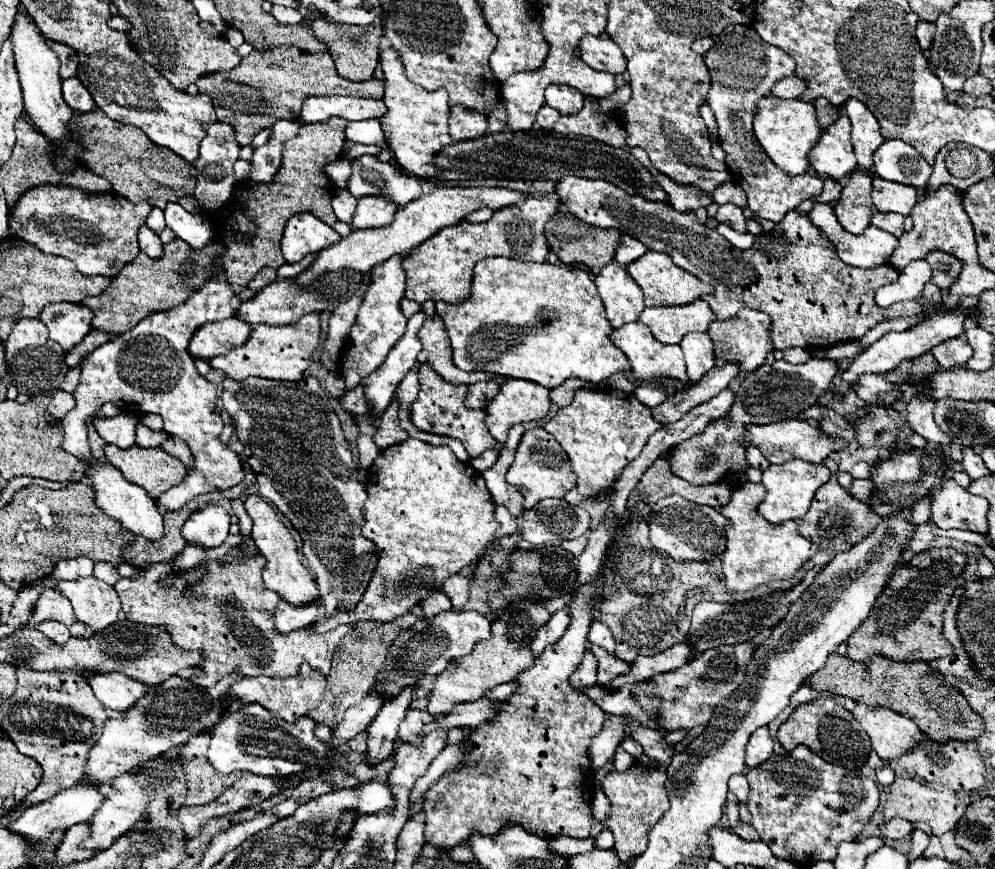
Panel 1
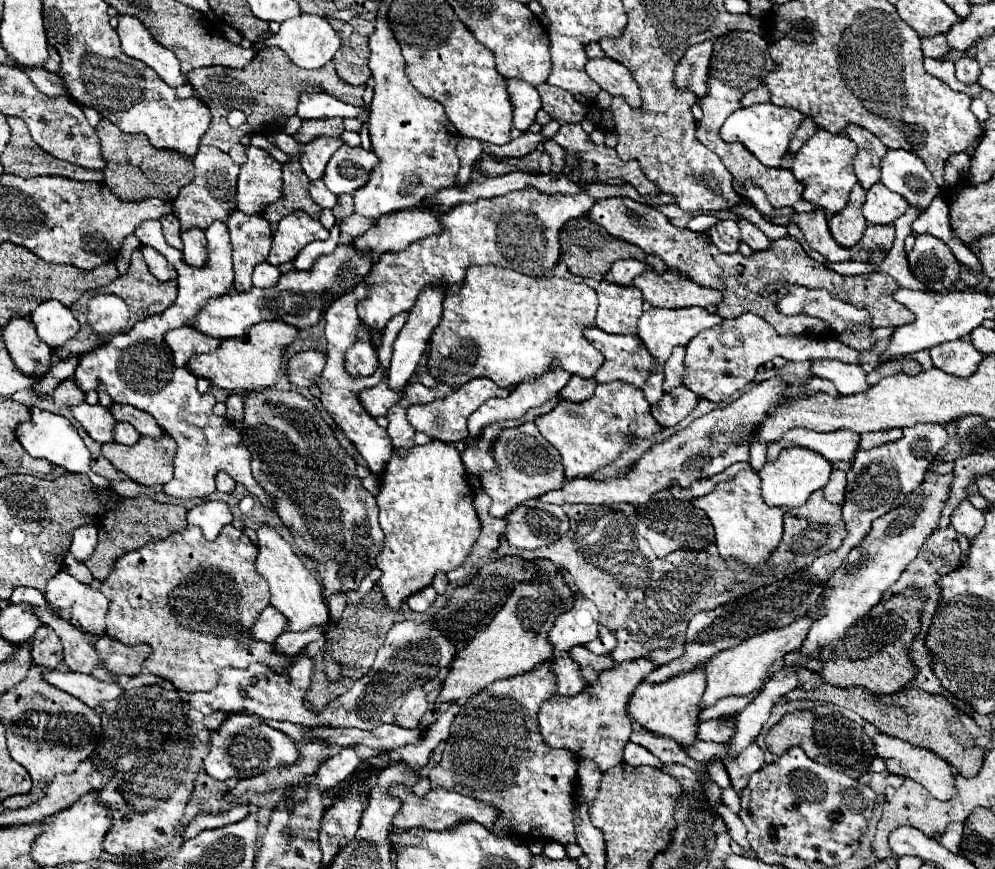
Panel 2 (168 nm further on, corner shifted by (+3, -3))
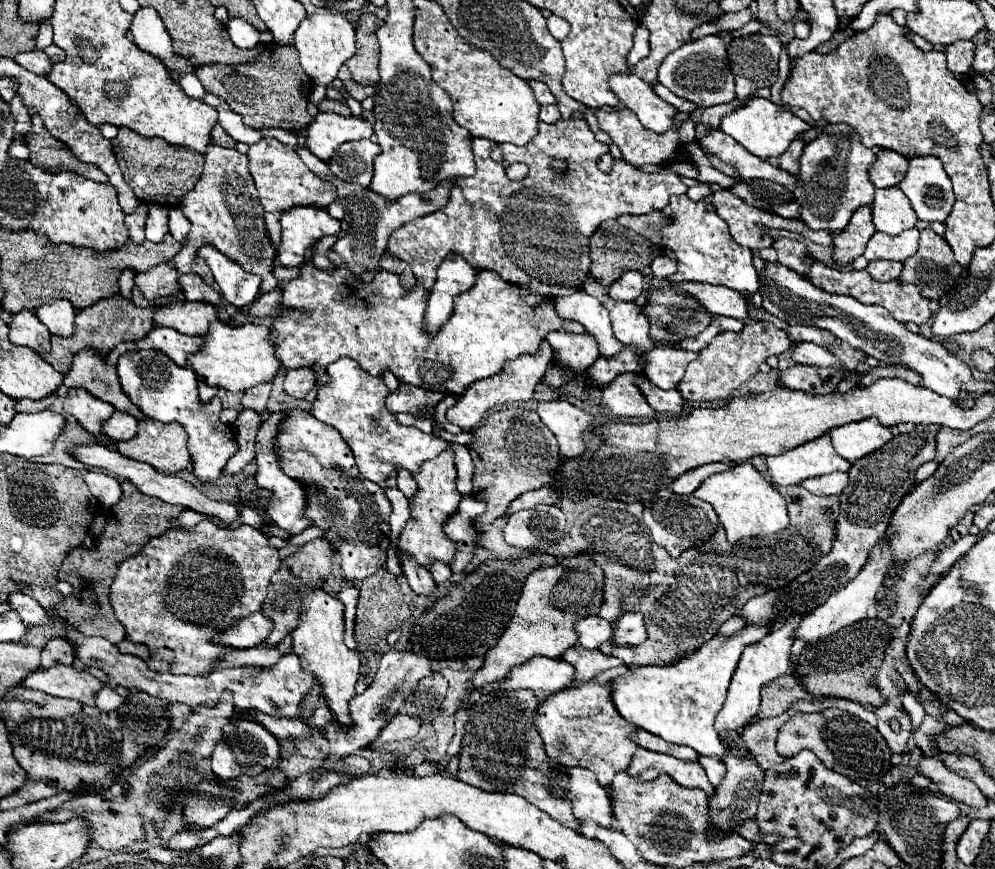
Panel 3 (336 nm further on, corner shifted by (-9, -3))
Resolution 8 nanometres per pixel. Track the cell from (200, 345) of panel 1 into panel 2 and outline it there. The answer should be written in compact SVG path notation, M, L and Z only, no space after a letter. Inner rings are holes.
M179 327L179 329L171 329L165 333L165 343L173 351L173 363L177 367L185 367L185 363L193 355L215 351L221 341L215 337L203 335L195 331L193 327Z

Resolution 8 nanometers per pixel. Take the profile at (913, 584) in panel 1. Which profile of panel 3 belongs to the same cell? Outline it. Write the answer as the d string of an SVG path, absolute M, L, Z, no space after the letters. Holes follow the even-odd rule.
M861 619L845 629L821 639L821 643L805 645L799 665L797 665L797 679L805 683L807 691L823 697L841 697L849 701L857 701L861 705L883 705L885 697L881 689L873 683L877 669L883 663L885 651L891 645L891 625L883 619Z

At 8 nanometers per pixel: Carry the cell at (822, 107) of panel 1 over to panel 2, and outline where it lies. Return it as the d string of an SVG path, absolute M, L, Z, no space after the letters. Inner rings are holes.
M805 117L805 119L801 121L801 127L795 131L795 135L793 135L791 143L789 143L789 153L797 153L799 147L801 147L815 131L817 131L817 125L813 123L813 119L811 119L811 117Z

